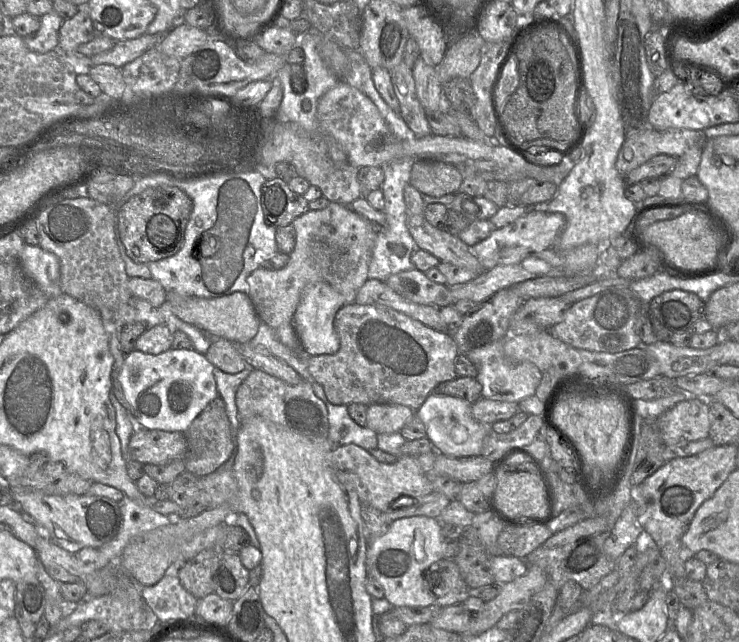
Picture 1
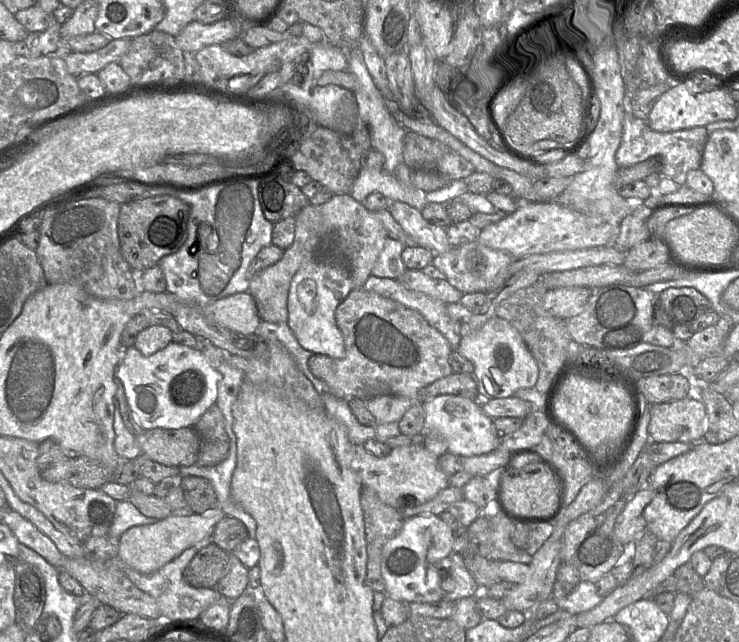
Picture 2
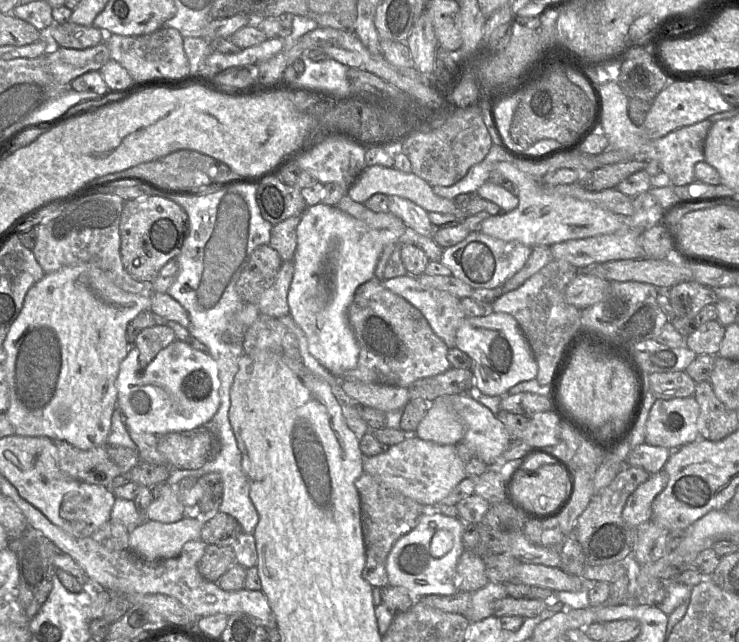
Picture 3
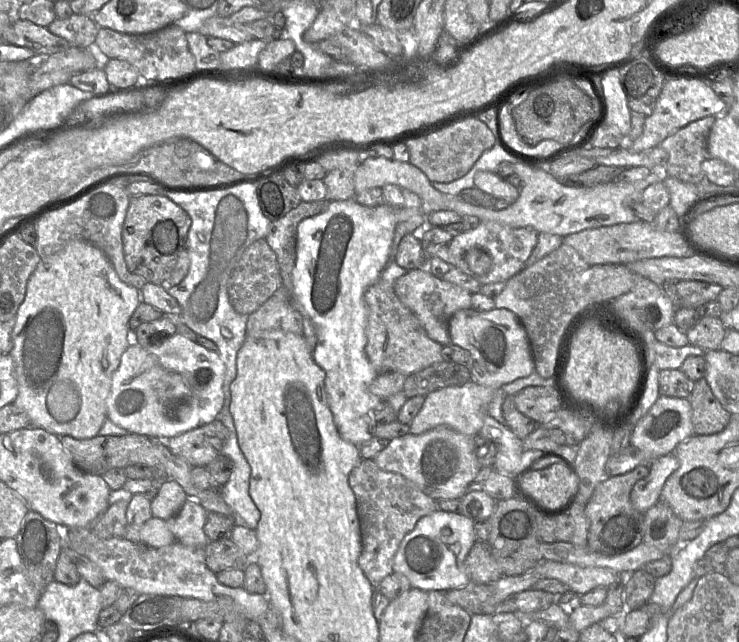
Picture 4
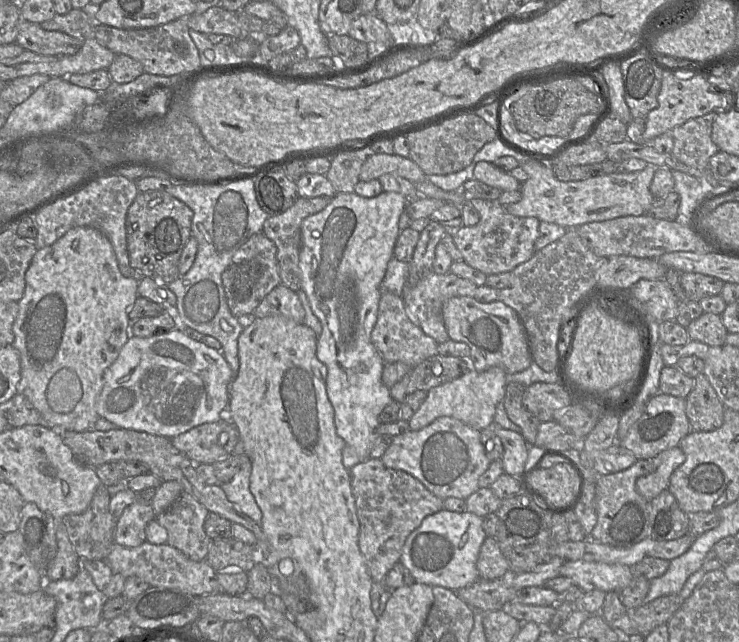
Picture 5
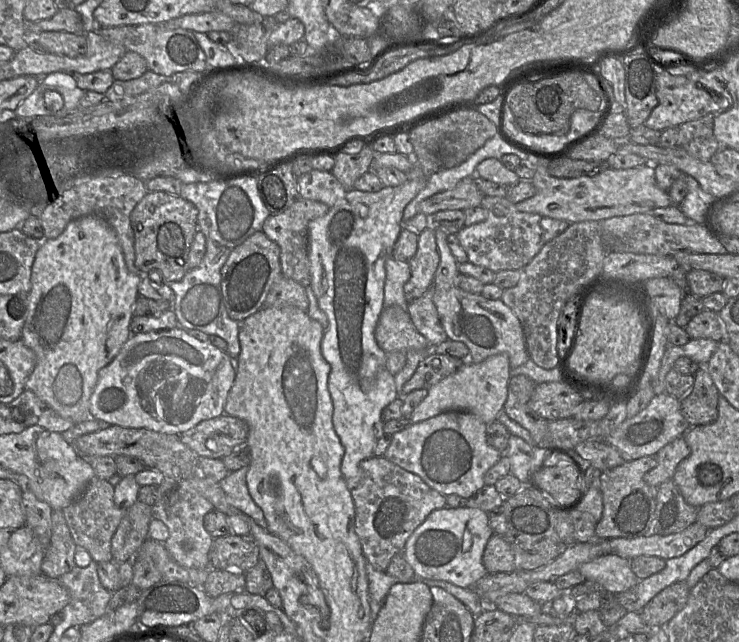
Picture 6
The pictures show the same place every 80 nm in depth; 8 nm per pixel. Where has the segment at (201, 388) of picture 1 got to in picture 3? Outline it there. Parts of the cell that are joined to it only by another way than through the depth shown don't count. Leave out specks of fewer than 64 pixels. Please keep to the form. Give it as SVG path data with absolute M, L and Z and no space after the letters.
M178 339L161 350L143 370L139 362L139 350L132 346L120 364L116 387L117 407L122 413L125 425L137 433L161 436L207 426L213 420L220 405L220 378L217 362L209 353L194 349L190 344Z

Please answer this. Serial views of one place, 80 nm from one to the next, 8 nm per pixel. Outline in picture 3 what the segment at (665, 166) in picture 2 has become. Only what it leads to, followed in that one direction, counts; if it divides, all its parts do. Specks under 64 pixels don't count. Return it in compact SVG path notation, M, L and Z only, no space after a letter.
M617 81L604 83L599 90L603 101L601 131L608 138L611 149L624 149L631 153L632 159L657 160L662 172L668 175L673 186L685 186L695 181L694 167L704 161L704 141L713 125L712 121L705 119L677 129L664 137L650 139L645 132L644 124L638 127L631 121L628 114L629 98Z

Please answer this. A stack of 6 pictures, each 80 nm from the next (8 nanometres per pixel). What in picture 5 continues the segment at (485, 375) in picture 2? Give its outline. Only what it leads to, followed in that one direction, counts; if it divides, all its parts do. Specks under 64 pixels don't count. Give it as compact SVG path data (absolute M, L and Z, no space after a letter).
M452 297L443 305L443 318L449 338L469 346L468 361L477 372L500 367L507 374L515 374L527 369L533 361L528 336L518 314L499 300L481 303L474 297Z

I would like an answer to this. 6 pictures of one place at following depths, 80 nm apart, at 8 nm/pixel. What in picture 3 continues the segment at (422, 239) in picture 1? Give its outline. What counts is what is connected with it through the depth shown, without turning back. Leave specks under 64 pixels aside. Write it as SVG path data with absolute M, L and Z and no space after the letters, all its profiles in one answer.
M388 196L388 207L390 213L400 218L407 227L423 236L432 238L435 231L442 228L434 226L428 218L428 212L408 199Z

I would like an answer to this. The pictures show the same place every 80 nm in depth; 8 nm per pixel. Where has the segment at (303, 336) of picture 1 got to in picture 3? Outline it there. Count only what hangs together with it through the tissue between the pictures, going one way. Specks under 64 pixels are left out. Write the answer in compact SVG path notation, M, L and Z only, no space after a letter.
M307 206L297 226L297 248L294 254L294 275L288 292L290 315L302 329L309 352L333 376L344 379L353 370L359 357L359 346L348 321L348 308L356 290L375 277L382 245L373 240L370 229L361 221L336 206Z

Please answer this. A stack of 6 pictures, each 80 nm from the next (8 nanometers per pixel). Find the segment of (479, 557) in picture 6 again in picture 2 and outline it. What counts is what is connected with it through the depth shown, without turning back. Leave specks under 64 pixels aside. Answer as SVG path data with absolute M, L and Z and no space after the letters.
M420 514L405 519L400 532L384 545L381 554L380 567L386 596L407 603L432 603L442 600L446 594L442 588L445 577L444 562L453 553L453 542L453 531L438 515Z

